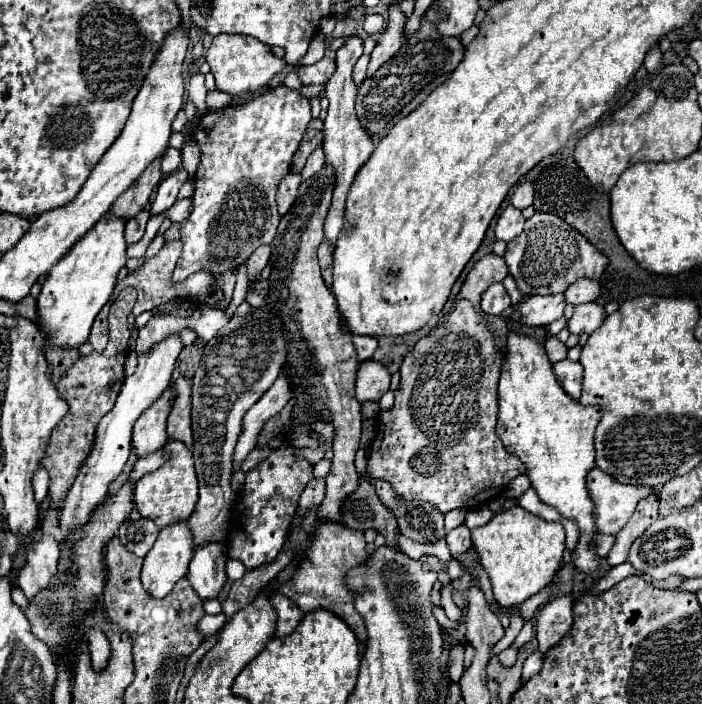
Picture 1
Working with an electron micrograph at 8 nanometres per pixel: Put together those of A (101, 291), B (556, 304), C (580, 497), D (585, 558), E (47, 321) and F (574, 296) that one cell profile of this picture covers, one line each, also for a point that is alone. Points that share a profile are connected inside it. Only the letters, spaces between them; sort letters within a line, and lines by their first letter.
A E
B
C D
F

